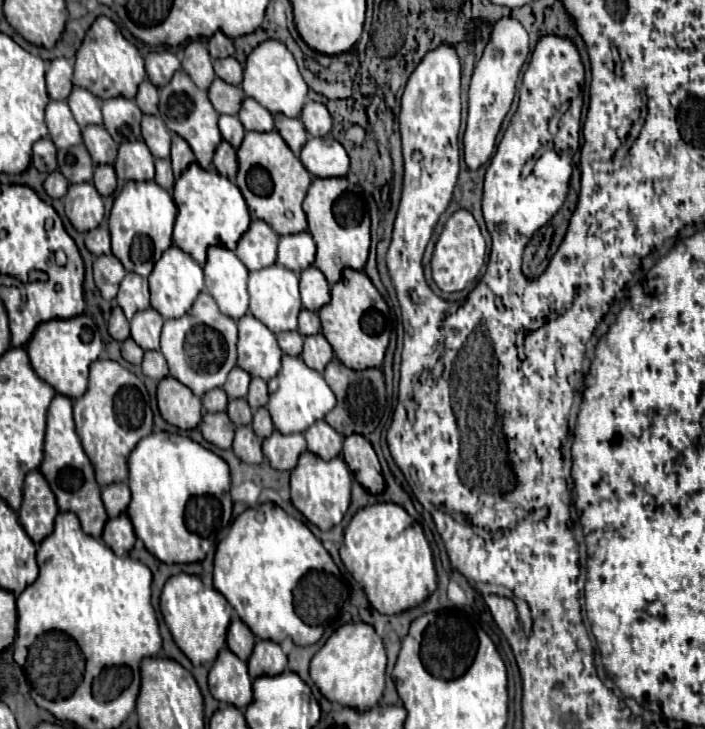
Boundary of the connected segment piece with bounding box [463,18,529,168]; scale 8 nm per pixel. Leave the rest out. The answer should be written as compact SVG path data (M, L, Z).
M515 18L497 20L495 26L491 28L489 42L483 50L483 56L475 64L475 72L469 84L469 118L467 118L467 128L463 136L465 164L469 168L479 168L491 158L497 132L501 128L505 114L511 108L517 78L527 56L529 56L529 34L523 28L523 24L517 22Z

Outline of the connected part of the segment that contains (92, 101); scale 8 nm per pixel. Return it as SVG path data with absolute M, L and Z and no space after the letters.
M73 88L73 92L67 98L67 104L81 128L89 124L103 124L101 118L101 100L95 98L85 88Z

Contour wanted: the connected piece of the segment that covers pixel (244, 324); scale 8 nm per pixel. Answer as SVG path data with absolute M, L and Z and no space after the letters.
M249 312L239 318L237 326L239 326L237 366L241 366L251 376L259 376L263 380L271 380L273 376L277 376L283 352L277 344L275 334Z

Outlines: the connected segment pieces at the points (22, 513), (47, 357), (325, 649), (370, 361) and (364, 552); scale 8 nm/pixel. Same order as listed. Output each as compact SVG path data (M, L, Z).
M33 470L25 476L23 504L19 510L19 522L29 538L39 544L45 536L53 532L53 520L59 508L55 496L39 470Z
M87 314L69 318L69 320L49 320L37 326L33 338L25 346L29 354L29 362L37 376L49 382L59 394L69 398L79 398L87 390L87 374L89 364L99 358L103 350L103 342L95 320Z
M349 622L339 626L321 646L321 650L313 656L309 674L319 692L329 702L337 702L341 706L351 706L357 710L369 710L383 696L385 664L387 664L385 648L375 628L365 622L357 624Z
M343 270L337 284L331 286L331 300L319 310L323 334L333 346L335 356L353 370L379 368L389 344L385 328L387 304L363 270Z
M377 502L361 508L345 528L341 560L381 614L399 614L421 604L437 588L431 546L423 528L397 504Z

